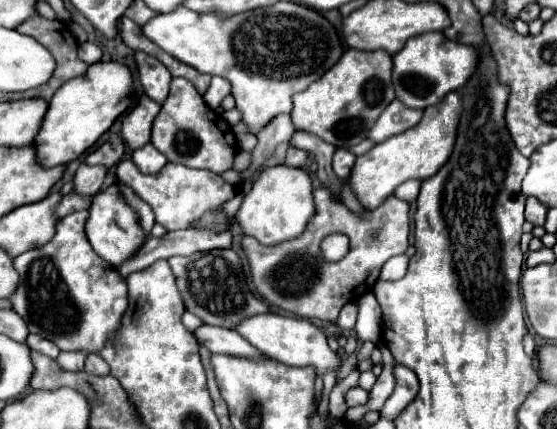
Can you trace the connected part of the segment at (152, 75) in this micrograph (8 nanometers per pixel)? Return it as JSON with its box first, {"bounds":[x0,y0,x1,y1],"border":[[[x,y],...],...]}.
{"bounds":[135,52,171,104],"border":[[[137,52],[135,54],[137,60],[137,70],[139,70],[139,80],[143,84],[145,94],[163,104],[167,94],[169,94],[169,82],[171,82],[171,74],[167,72],[167,68],[155,60],[153,56],[147,56],[145,52]]]}

